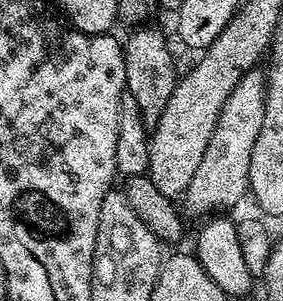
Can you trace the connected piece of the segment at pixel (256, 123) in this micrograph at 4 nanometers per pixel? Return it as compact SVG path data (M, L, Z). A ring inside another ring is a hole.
M254 67L241 76L239 83L235 83L235 91L227 95L227 103L223 103L219 111L211 143L207 143L207 151L203 151L203 159L191 179L191 187L187 187L185 192L183 209L186 214L221 215L229 211L225 209L247 197L251 151L255 147L255 139L259 139L259 131L263 131L266 80L266 70Z

